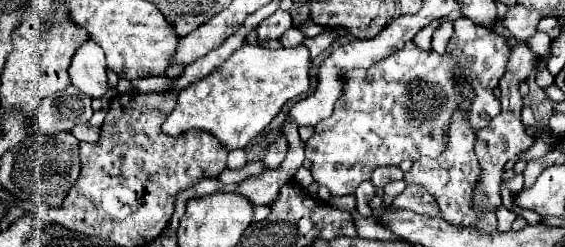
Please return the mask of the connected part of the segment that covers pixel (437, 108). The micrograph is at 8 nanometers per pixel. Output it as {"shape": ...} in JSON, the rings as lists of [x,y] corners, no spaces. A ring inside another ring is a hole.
{"shape":[[[460,17],[454,21],[454,35],[444,55],[406,43],[400,51],[368,69],[342,69],[344,89],[334,113],[330,119],[322,119],[314,137],[306,141],[312,177],[328,187],[332,195],[350,195],[380,165],[400,165],[404,159],[418,161],[420,157],[436,159],[446,147],[450,117],[464,101],[462,93],[456,91],[456,81],[464,79],[472,85],[474,99],[466,109],[466,117],[470,127],[478,131],[500,113],[500,101],[492,91],[504,75],[508,57],[510,47],[504,37]]]}

